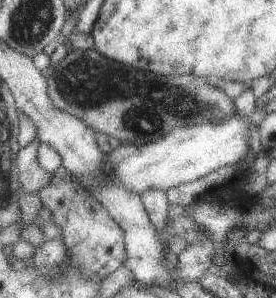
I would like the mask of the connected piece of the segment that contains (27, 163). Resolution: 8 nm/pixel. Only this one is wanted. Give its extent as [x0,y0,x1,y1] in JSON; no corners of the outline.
[17,128,54,194]

